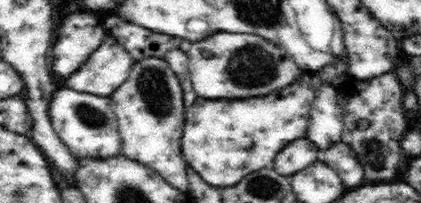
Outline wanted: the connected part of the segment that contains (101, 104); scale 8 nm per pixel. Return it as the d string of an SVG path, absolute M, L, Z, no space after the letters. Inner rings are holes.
M72 88L58 90L49 104L49 119L56 134L64 141L74 157L113 157L121 154L119 122L112 99L84 94Z

